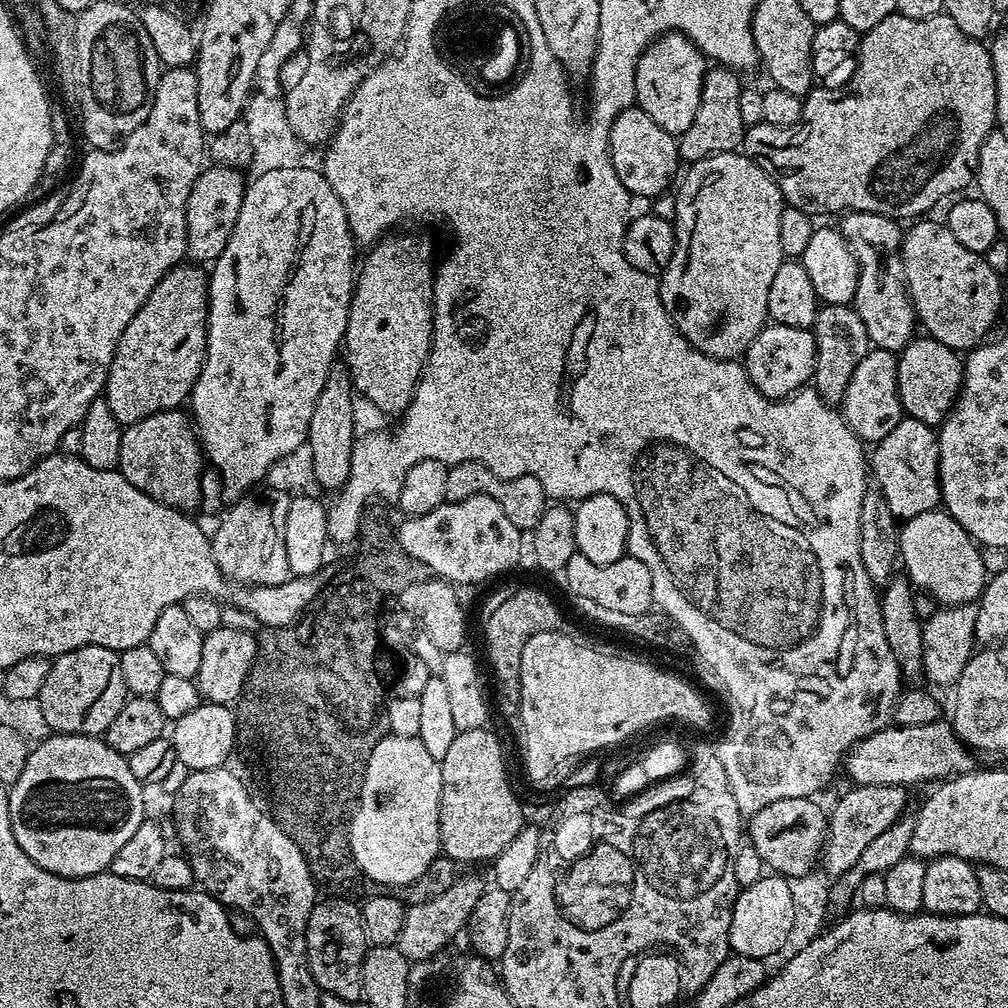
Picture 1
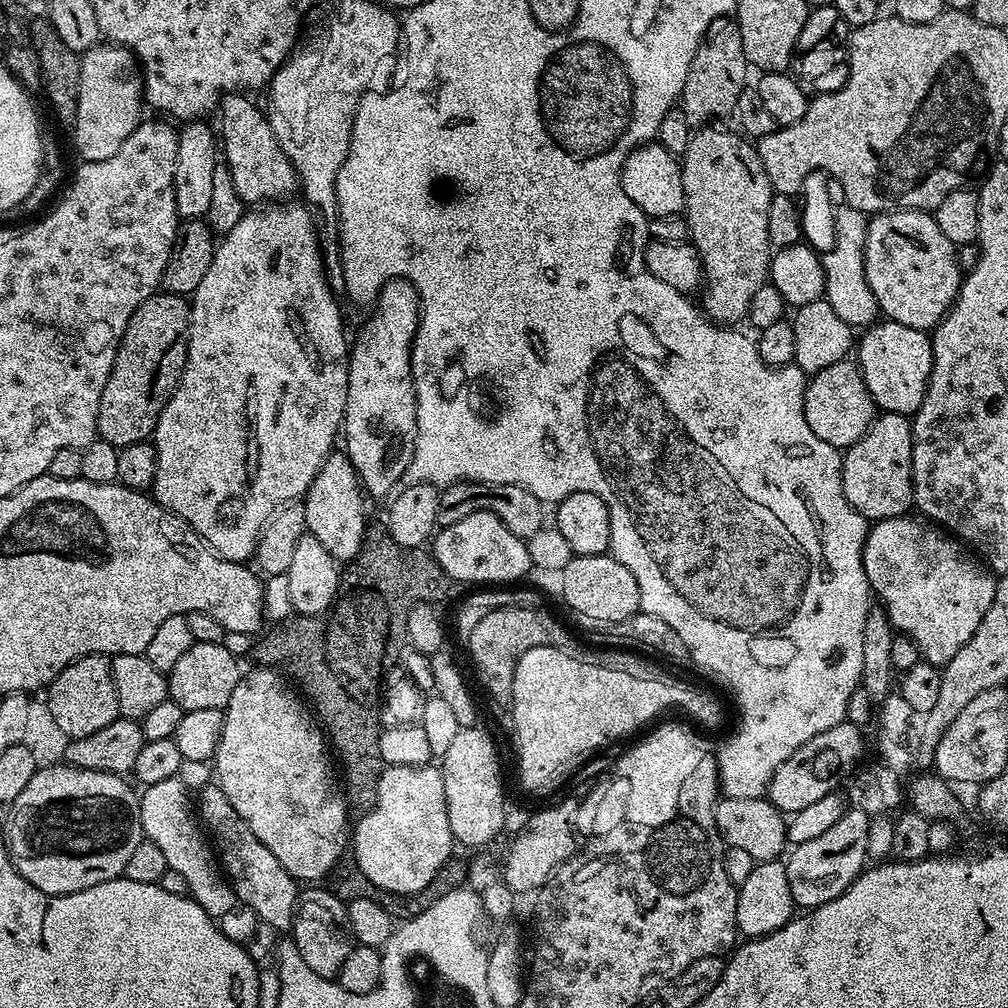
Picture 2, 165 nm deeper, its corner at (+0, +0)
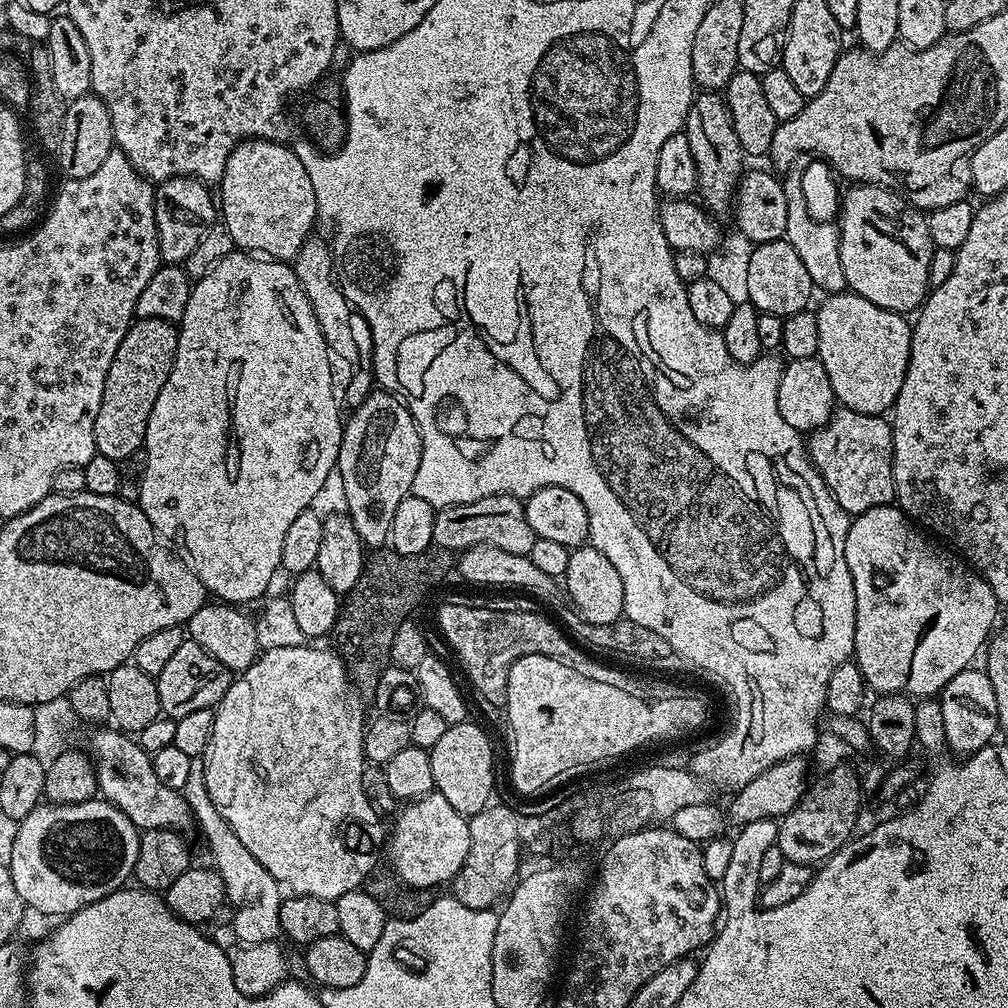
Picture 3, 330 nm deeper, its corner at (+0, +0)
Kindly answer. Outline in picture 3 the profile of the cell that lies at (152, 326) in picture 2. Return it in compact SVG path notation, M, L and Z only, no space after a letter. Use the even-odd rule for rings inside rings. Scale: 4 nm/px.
M158 318L137 319L128 328L118 346L118 354L114 354L114 362L110 362L106 386L102 390L102 406L98 406L98 418L94 418L94 442L99 455L119 462L127 456L137 455L143 449L150 410L154 410L154 402L158 399L162 386L166 386L166 378L176 357L177 331L177 325L173 321Z

